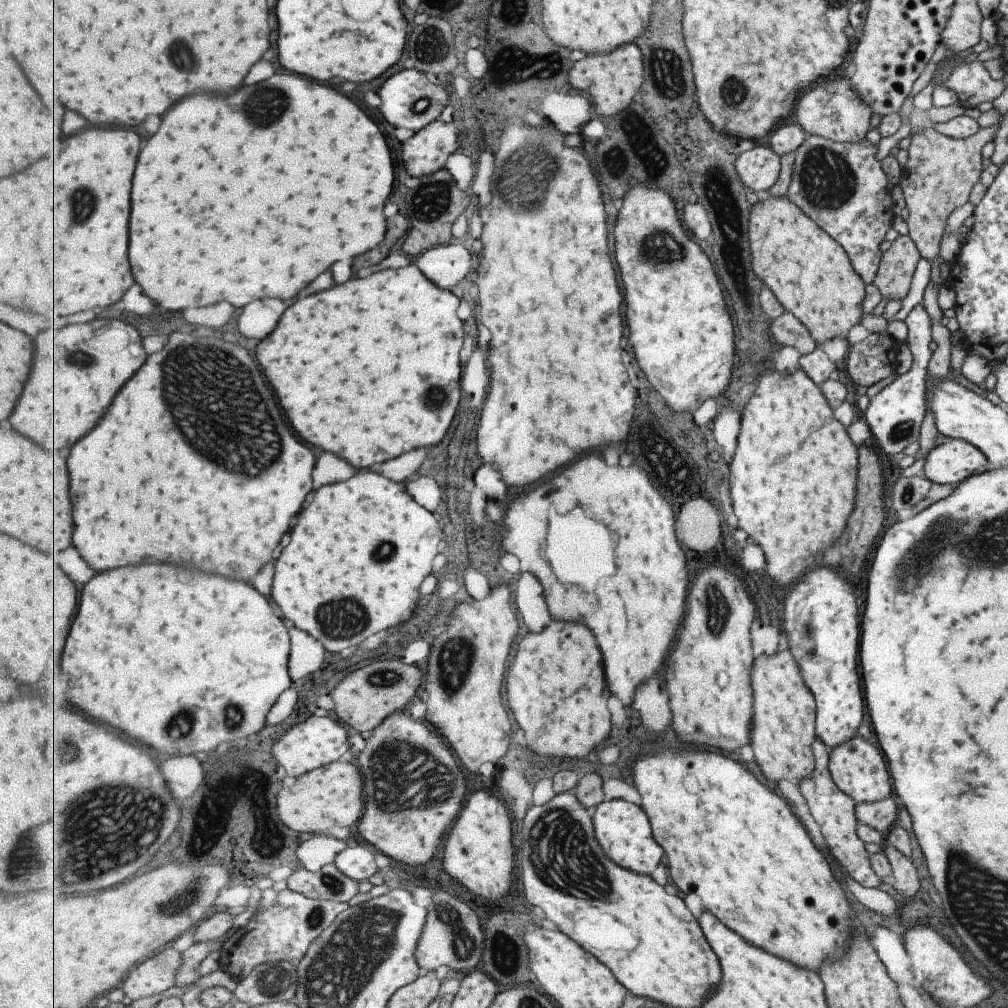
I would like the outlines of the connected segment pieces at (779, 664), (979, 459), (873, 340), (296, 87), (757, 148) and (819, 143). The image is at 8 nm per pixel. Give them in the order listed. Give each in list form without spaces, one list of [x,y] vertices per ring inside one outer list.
[[[787,649],[773,656],[759,658],[753,668],[753,688],[755,688],[753,750],[756,762],[767,779],[776,783],[788,780],[800,786],[802,780],[810,777],[814,770],[816,706],[794,653]]]
[[[948,439],[927,454],[922,473],[937,484],[958,484],[975,473],[981,473],[987,459],[972,444],[961,439]]]
[[[870,333],[848,348],[845,370],[856,386],[871,386],[892,376],[898,364],[896,354],[900,343],[887,334]]]
[[[277,74],[257,86],[245,86],[233,96],[197,94],[179,102],[161,122],[161,130],[149,138],[143,156],[139,156],[139,168],[135,172],[133,188],[133,214],[131,214],[131,264],[137,282],[143,292],[161,308],[177,312],[187,308],[209,306],[217,302],[231,302],[237,308],[247,306],[253,300],[281,298],[291,300],[303,288],[307,288],[317,276],[327,272],[335,262],[343,258],[361,256],[377,248],[387,234],[385,204],[395,186],[393,156],[381,128],[347,96],[321,86],[315,80],[297,74]]]
[[[756,143],[751,150],[743,152],[737,158],[735,169],[746,190],[758,196],[766,195],[779,180],[782,158],[769,145]]]
[[[807,135],[807,140],[795,152],[796,161],[788,194],[789,198],[811,217],[811,220],[819,220],[819,224],[823,224],[823,228],[827,228],[827,232],[835,236],[835,240],[845,249],[854,271],[869,286],[874,282],[882,255],[879,243],[894,218],[891,186],[885,179],[880,162],[875,160],[875,151],[876,148],[869,145],[865,138],[855,143],[836,143],[823,137]]]

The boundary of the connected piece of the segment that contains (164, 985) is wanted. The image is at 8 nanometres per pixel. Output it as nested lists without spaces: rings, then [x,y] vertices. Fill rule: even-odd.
[[[168,946],[163,952],[133,967],[121,988],[131,1000],[155,996],[173,988],[181,970],[182,954]]]

